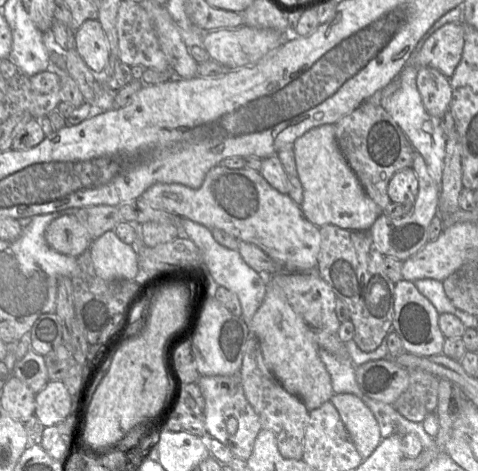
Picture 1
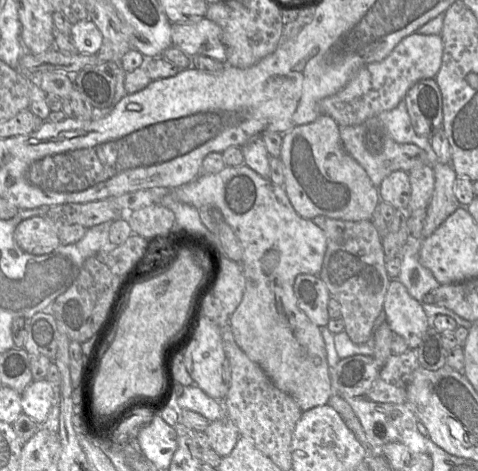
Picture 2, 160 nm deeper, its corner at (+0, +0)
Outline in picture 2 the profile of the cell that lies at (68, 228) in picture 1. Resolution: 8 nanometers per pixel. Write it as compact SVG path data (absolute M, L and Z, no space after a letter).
M44 216L21 221L15 231L17 245L26 253L44 255L61 245L55 227Z

